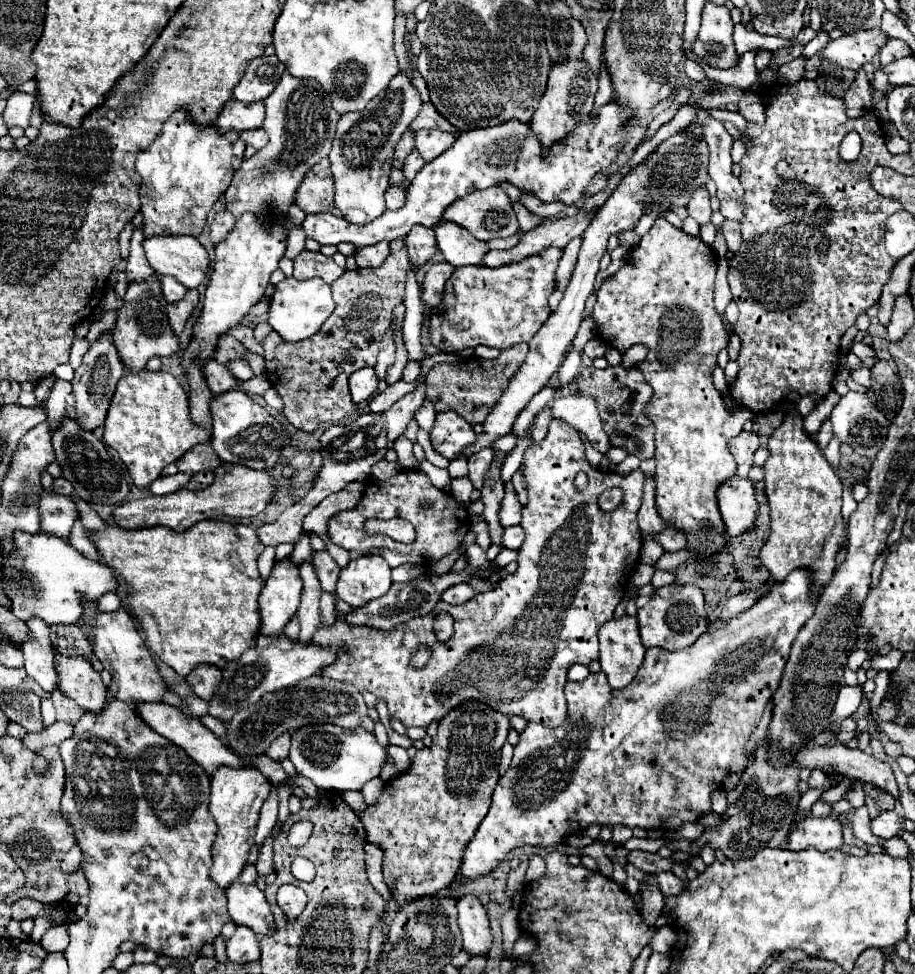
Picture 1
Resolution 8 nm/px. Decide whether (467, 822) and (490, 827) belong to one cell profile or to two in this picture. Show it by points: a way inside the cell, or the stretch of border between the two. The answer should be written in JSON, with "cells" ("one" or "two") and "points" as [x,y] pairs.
{"cells":"two","points":[[446,892],[461,867],[463,850],[465,850],[471,838],[475,835],[480,821],[483,821],[483,818],[488,814],[493,792],[500,776]]}

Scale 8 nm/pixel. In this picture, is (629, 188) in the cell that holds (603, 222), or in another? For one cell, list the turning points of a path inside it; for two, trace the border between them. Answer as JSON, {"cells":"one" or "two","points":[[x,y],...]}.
{"cells":"one","points":[[613,204]]}

